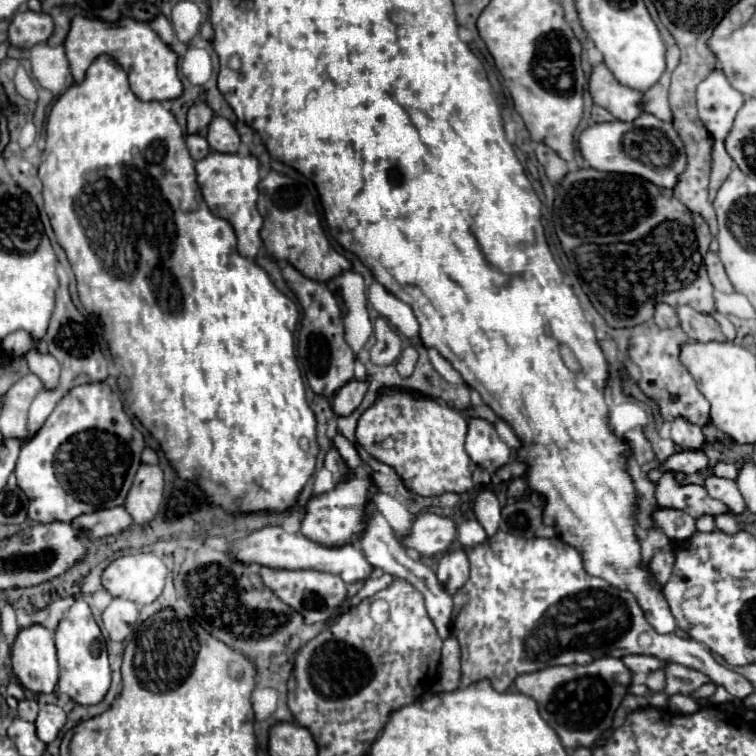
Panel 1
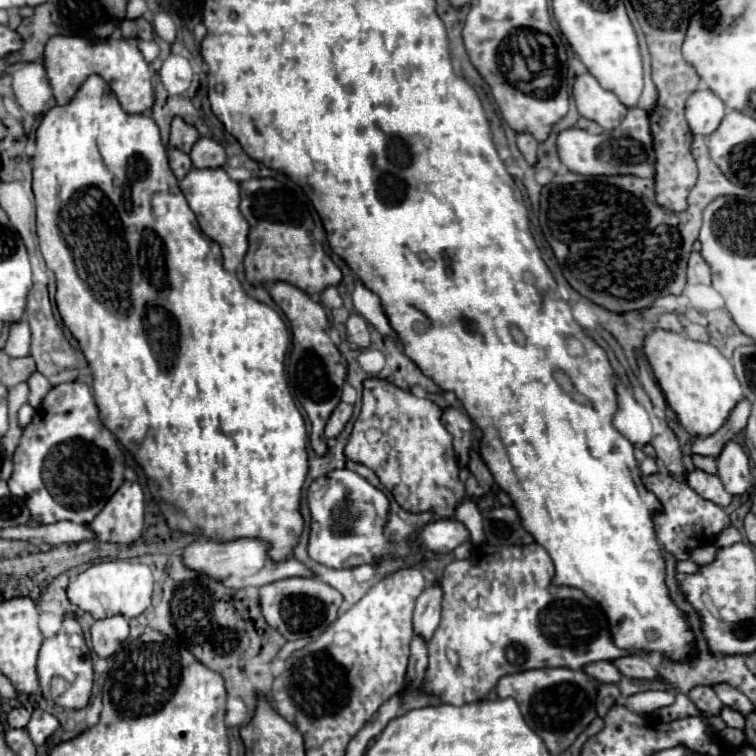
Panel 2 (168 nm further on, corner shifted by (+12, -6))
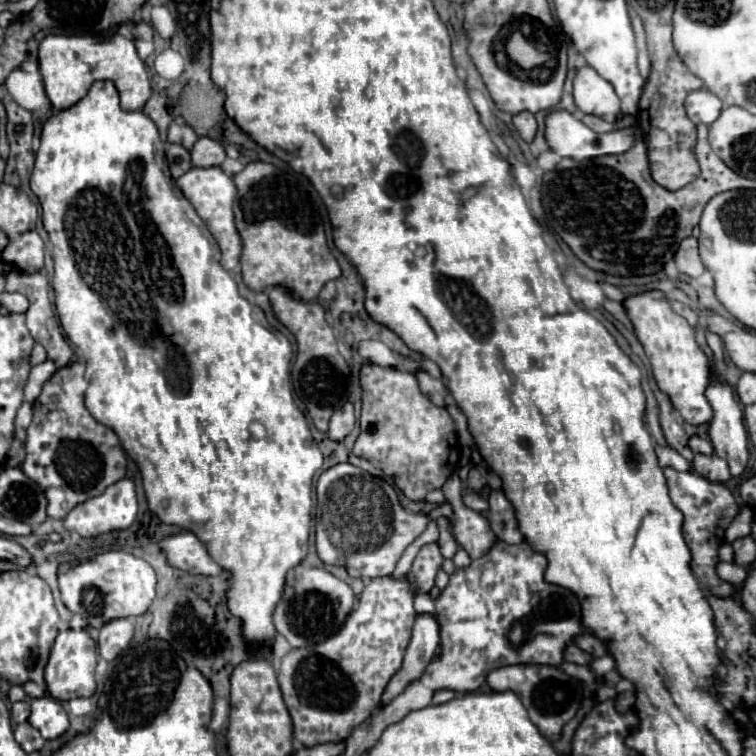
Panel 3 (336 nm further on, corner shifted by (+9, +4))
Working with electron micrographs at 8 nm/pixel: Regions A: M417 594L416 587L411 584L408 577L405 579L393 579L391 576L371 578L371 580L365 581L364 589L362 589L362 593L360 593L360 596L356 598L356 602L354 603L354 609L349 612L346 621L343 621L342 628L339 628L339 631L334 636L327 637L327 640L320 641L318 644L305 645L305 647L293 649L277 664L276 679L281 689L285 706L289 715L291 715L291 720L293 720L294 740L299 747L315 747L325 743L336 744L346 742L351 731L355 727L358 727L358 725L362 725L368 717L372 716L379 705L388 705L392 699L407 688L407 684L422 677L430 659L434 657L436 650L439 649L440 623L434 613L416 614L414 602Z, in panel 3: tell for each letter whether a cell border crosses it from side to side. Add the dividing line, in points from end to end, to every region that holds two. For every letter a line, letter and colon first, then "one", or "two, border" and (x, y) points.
A: two, border (416, 614), (402, 664), (383, 690), (380, 696), (380, 704)

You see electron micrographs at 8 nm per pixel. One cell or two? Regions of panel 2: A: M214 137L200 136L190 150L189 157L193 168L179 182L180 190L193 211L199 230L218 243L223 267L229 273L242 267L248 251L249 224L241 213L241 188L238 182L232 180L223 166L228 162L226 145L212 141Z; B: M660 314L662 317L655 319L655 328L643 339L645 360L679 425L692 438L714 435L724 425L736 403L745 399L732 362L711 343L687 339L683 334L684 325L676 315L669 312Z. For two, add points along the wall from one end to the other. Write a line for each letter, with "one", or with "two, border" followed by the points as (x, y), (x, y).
A: two, border (193, 168), (208, 168), (222, 168)
B: two, border (655, 325), (669, 329), (682, 333)

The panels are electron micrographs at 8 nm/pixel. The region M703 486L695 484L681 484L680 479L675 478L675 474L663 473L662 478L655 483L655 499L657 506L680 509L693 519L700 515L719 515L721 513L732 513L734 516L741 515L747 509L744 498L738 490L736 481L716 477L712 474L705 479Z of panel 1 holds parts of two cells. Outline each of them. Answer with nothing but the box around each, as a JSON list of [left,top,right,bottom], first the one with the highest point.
[[655,473,728,520],[703,474,747,516]]

